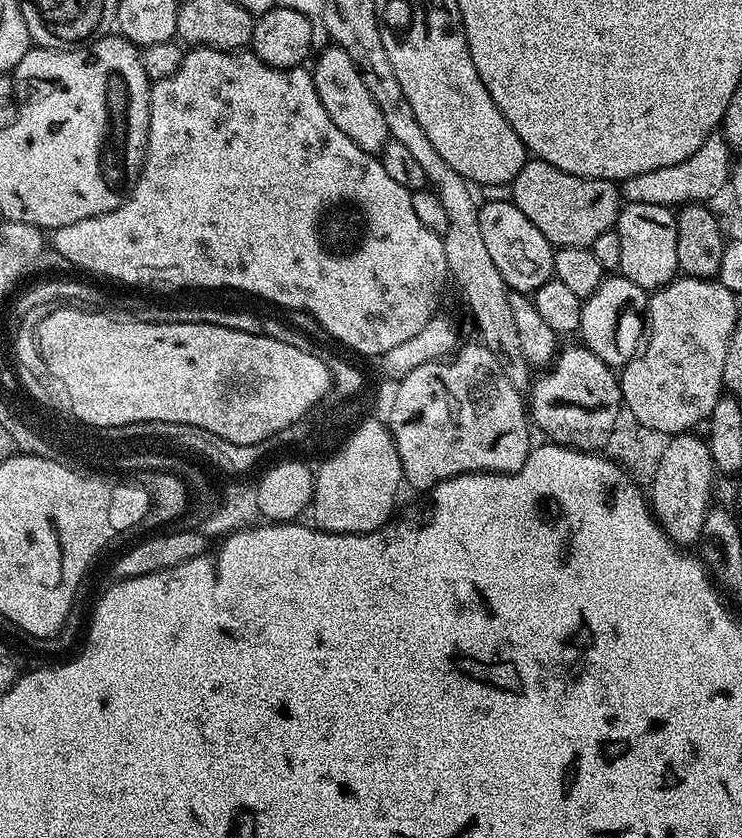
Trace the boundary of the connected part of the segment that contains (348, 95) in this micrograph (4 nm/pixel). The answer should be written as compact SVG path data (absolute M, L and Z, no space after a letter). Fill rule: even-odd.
M324 46L315 57L316 65L311 65L314 90L318 90L318 98L322 106L326 106L326 114L330 114L330 122L358 146L358 150L378 154L390 139L386 130L386 118L382 118L382 110L378 110L378 102L370 90L366 90L366 82L362 82L362 74L354 66L350 54L335 46ZM320 52L320 57L319 56Z

